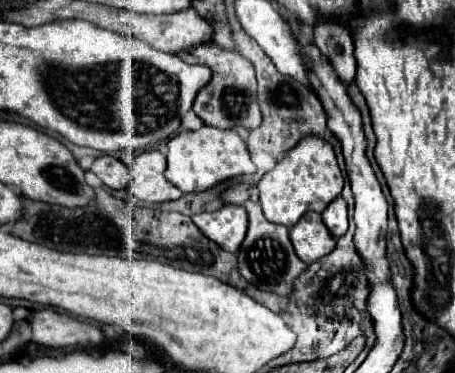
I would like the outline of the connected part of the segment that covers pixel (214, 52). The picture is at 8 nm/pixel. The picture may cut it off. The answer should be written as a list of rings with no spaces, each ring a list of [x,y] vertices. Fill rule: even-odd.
[[[205,44],[199,48],[193,48],[193,52],[179,54],[187,64],[205,64],[213,70],[211,82],[199,90],[199,96],[195,98],[193,112],[203,120],[207,126],[215,128],[233,128],[233,130],[251,130],[259,128],[263,122],[259,102],[257,102],[257,78],[255,78],[255,66],[241,54],[223,50],[215,44]]]

